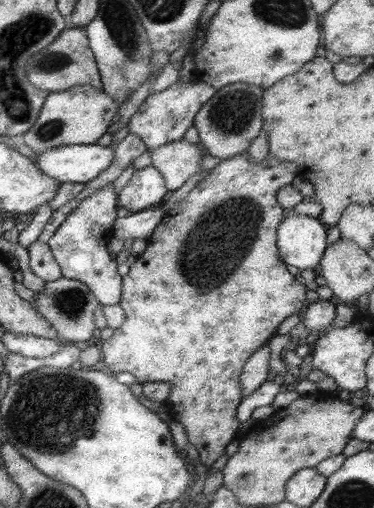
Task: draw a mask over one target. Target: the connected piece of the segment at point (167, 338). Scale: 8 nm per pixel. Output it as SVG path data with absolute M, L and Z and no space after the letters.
M242 152L233 158L221 160L216 164L207 176L192 188L185 198L173 204L164 214L162 221L156 225L154 232L146 238L146 248L135 257L135 263L129 266L128 274L121 278L121 298L119 305L125 314L124 322L113 329L112 335L101 342L101 359L110 370L111 374L117 372L129 372L134 376L136 382L143 385L146 382L166 382L170 384L170 392L164 404L171 419L180 423L186 433L187 441L194 446L198 452L196 462L200 462L209 468L210 465L222 456L225 446L235 438L239 427L236 419L237 406L240 404L240 373L246 359L260 348L266 340L274 337L277 326L287 316L298 313L298 309L304 304L307 298L307 289L304 284L297 282L292 274L286 270L286 265L277 256L276 227L282 221L284 211L278 205L276 192L285 185L288 185L299 172L293 163L276 158L264 158L257 164L248 161L247 152Z

